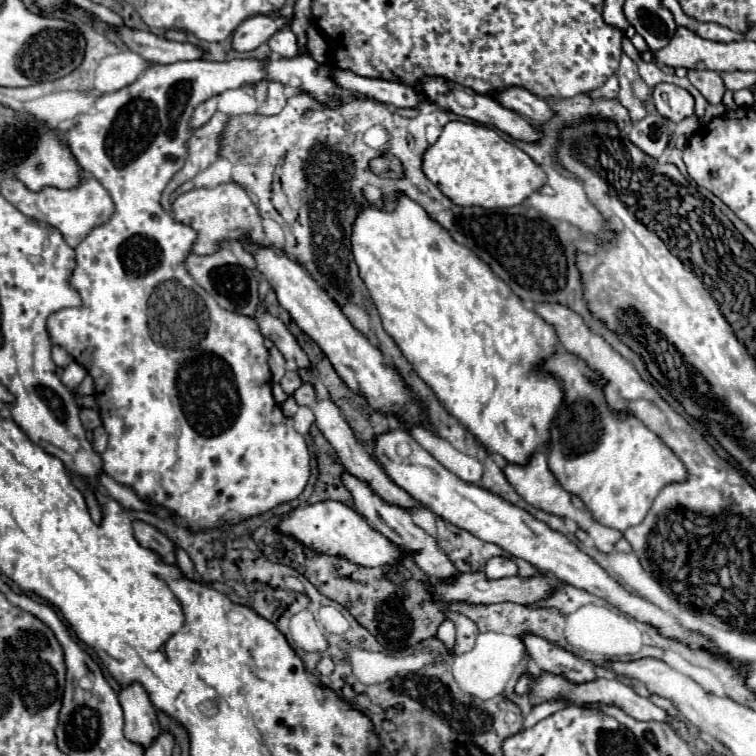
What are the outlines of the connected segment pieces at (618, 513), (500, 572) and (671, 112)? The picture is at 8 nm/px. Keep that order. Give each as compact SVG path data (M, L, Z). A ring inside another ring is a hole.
M558 349L554 355L542 361L542 373L550 373L556 377L564 387L564 403L558 409L558 415L552 419L550 425L550 451L548 451L548 469L556 477L556 481L572 495L582 499L582 503L592 513L594 521L614 527L618 531L626 531L632 525L638 525L648 509L652 507L654 499L662 491L662 487L670 483L682 483L688 479L686 465L676 457L676 453L656 435L652 433L634 413L630 411L614 411L604 397L606 379L600 377L594 369L588 367L586 361L580 357Z
M492 557L486 563L484 573L490 579L502 579L502 577L514 577L516 575L516 563L508 557Z
M658 83L654 87L654 105L662 117L674 123L694 113L694 97L674 83Z

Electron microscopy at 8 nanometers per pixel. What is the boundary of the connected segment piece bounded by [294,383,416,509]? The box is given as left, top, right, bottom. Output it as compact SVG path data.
M302 383L302 387L294 393L294 399L296 399L298 405L304 405L304 407L312 409L312 413L316 415L316 427L332 443L332 447L336 449L342 465L346 465L346 469L350 469L350 473L354 473L354 477L362 477L362 481L370 481L370 485L374 485L374 493L378 493L380 497L386 497L386 501L394 501L394 505L402 505L402 509L410 509L410 507L416 505L416 501L386 475L386 471L380 467L380 463L372 457L372 453L364 447L364 443L350 429L348 421L344 419L344 415L340 413L338 405L332 399L318 399L318 395L316 395L316 391L310 383Z

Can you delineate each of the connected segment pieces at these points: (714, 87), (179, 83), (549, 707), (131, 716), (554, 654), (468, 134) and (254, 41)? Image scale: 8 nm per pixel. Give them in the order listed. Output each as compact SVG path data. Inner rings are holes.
M688 71L690 83L706 97L708 103L720 103L724 95L722 77L714 71Z
M300 55L294 59L234 59L234 61L226 61L226 63L216 63L216 61L208 61L208 59L200 59L200 61L184 61L184 63L172 63L172 65L152 65L136 83L110 93L110 95L102 95L96 101L96 111L94 113L84 113L84 115L76 115L72 119L66 119L58 125L58 131L62 133L64 141L70 145L76 161L80 163L80 167L84 171L88 171L94 179L98 179L108 193L114 199L116 211L112 215L112 219L106 225L100 225L96 229L92 229L92 233L76 247L76 269L72 275L72 285L78 289L84 307L82 309L62 309L58 313L54 313L54 319L48 319L48 333L54 345L62 345L74 359L76 363L80 363L82 367L86 367L86 371L94 377L94 385L96 385L96 403L102 415L102 423L104 429L108 433L108 449L102 455L102 469L104 473L108 473L112 479L132 487L142 499L150 501L150 503L158 503L164 505L166 509L174 511L176 517L182 517L188 521L190 529L212 529L212 527L220 527L224 523L238 523L246 517L254 517L260 513L266 513L268 509L274 509L276 505L296 499L304 487L306 481L310 477L310 453L306 451L306 441L304 437L294 429L294 421L292 417L286 417L280 409L280 405L276 405L274 397L272 397L272 389L270 389L270 367L268 367L268 349L264 347L264 337L260 333L258 323L252 317L242 317L238 313L230 313L226 309L222 309L214 297L210 297L210 293L206 293L206 289L202 289L186 271L186 257L192 253L192 245L196 241L196 231L180 221L174 221L170 213L166 213L160 205L160 197L164 187L168 185L168 181L174 177L174 173L178 173L188 157L188 147L186 141L190 139L190 117L194 107L198 107L200 103L204 103L206 99L210 99L212 95L218 95L226 89L238 89L244 83L256 83L262 77L268 77L272 81L280 81L282 85L290 83L292 79L300 79L302 81L302 89L310 95L314 95L318 101L328 103L330 107L338 105L344 91L338 89L338 85L334 85L334 81L330 79L328 67L316 63L310 55ZM148 295L150 295L150 335L148 335Z
M546 701L546 703L538 703L538 705L534 705L534 707L532 707L532 711L524 717L522 729L528 729L528 727L536 725L536 723L538 723L538 721L542 721L544 717L552 715L554 711L558 711L558 709L566 707L566 705L572 705L572 703L568 703L568 701Z
M134 683L124 687L118 699L126 719L126 725L124 725L126 739L144 749L150 747L160 735L160 725L156 719L156 709L148 699L148 693L142 689L142 685Z
M524 633L522 643L524 643L526 655L528 655L528 671L532 675L539 677L542 671L550 671L550 673L562 673L570 681L592 681L596 677L596 673L590 665L582 663L570 651L566 651L538 635Z
M450 121L442 135L422 157L424 175L454 203L462 207L514 207L546 183L546 173L516 145L504 141L494 129L478 123Z
M274 13L274 15L256 15L252 19L246 19L232 35L232 47L238 53L248 53L256 49L258 45L266 43L274 31L284 29L292 23L292 17Z

